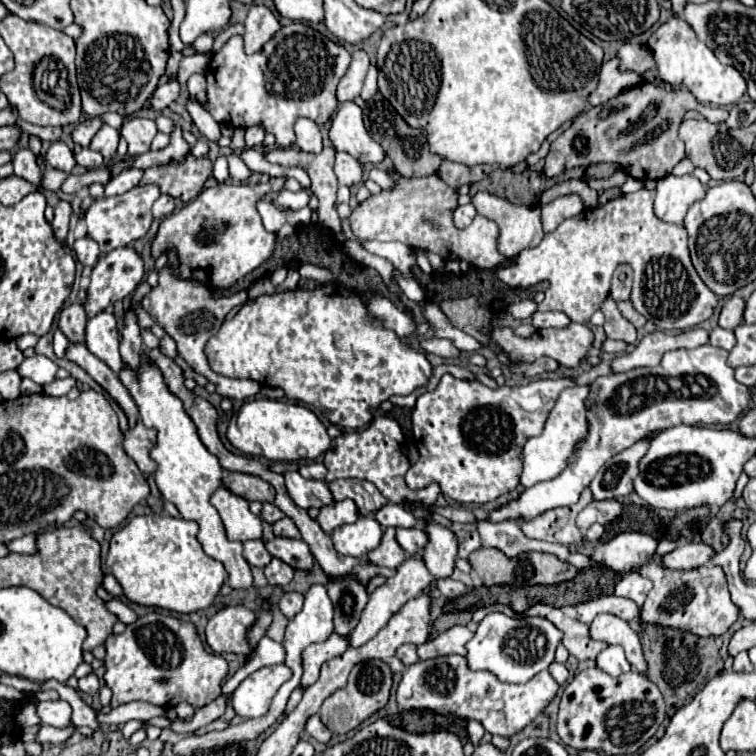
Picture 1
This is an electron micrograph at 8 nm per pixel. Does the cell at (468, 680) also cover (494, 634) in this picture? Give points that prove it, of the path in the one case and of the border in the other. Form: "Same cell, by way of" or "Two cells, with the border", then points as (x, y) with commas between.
Two cells, with the border (465, 656), (468, 667), (472, 671), (490, 671), (490, 673), (493, 673), (504, 683), (526, 683), (536, 673), (547, 670)

